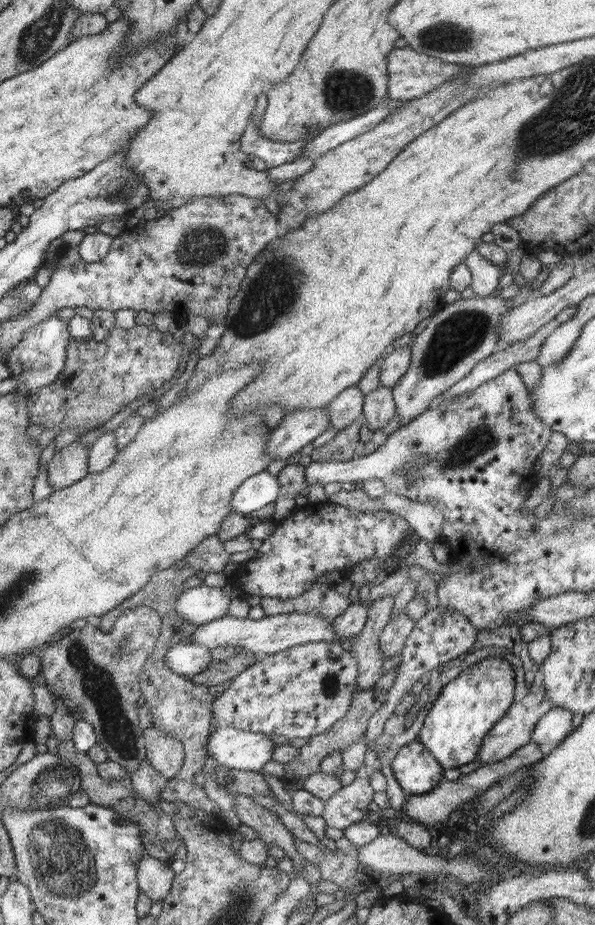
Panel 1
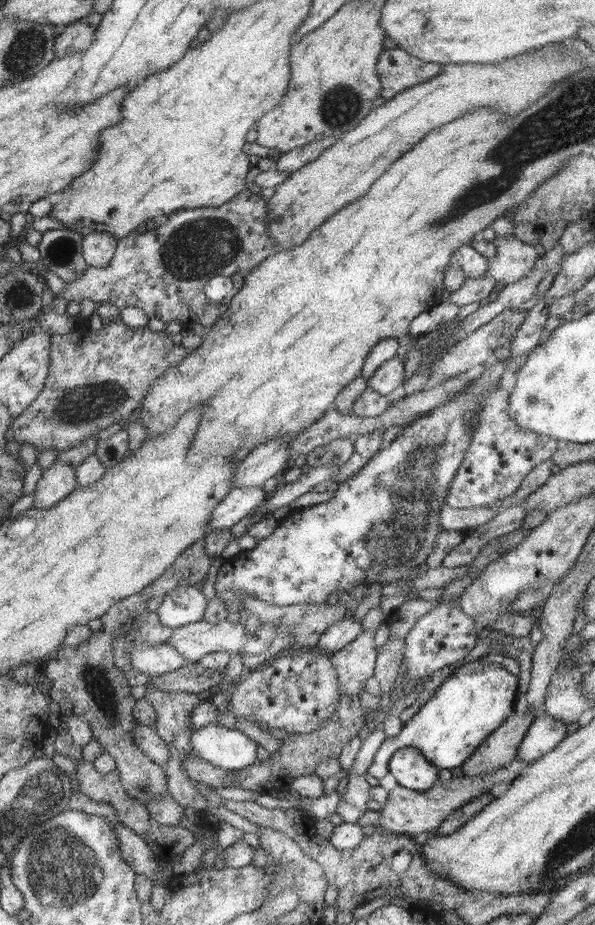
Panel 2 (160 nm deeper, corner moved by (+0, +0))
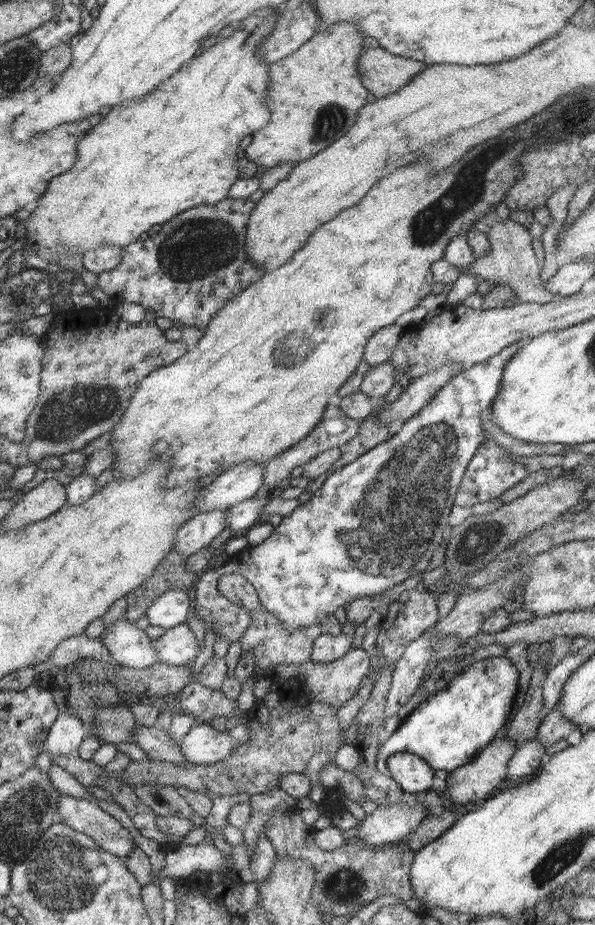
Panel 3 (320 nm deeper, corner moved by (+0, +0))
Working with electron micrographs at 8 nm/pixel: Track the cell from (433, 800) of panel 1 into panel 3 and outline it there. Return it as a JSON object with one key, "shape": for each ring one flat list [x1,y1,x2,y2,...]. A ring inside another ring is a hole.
{"shape":[[406,793,400,803,383,803,373,814,366,815,356,836,374,848,402,842,430,816,430,811,423,806,422,796]]}

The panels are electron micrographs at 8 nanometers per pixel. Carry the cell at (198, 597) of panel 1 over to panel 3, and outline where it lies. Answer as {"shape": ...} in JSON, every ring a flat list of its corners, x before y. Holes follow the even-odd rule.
{"shape":[[171,590,161,594,145,612,150,624,164,629,187,622,193,602,183,590]]}

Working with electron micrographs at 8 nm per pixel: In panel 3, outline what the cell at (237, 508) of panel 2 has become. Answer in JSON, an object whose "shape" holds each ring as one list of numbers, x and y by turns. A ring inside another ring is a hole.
{"shape":[[219,508,210,512,202,512,188,519,173,538,172,551,187,558,191,554,209,546,215,536,225,529,225,510]]}

